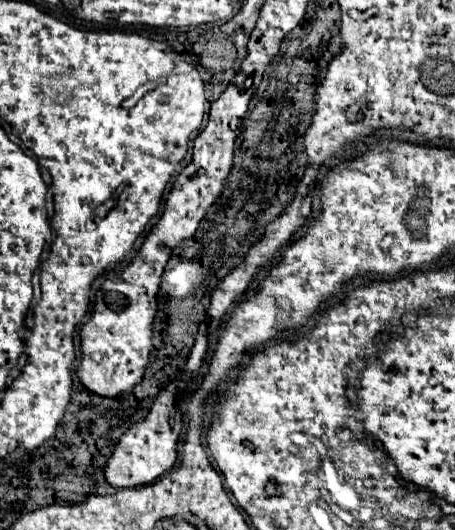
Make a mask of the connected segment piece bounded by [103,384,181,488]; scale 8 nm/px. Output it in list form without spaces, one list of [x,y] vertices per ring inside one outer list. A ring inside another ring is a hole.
[[[177,384],[171,388],[163,388],[163,392],[155,398],[149,414],[133,424],[117,442],[113,454],[109,456],[103,472],[107,484],[115,488],[133,488],[143,486],[157,480],[161,474],[173,468],[177,460],[177,440],[181,430],[181,416],[177,412],[175,394],[179,392]]]

